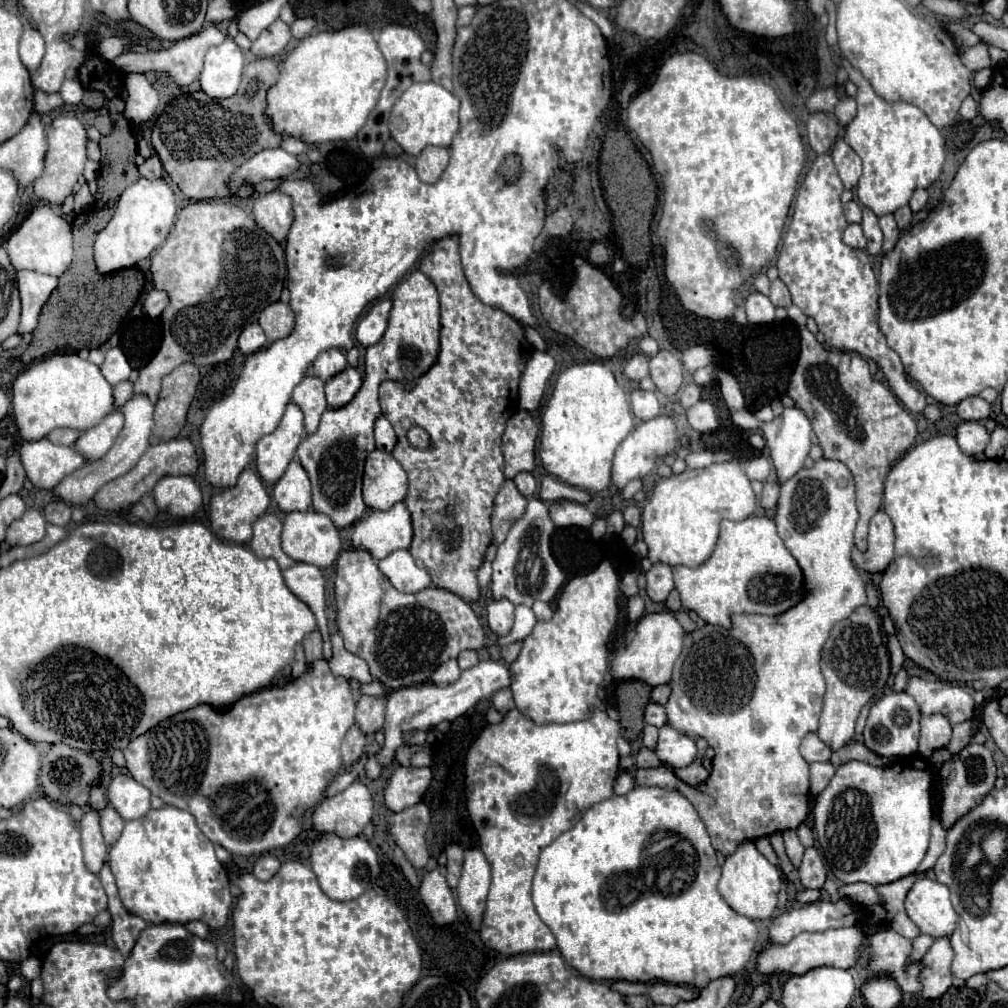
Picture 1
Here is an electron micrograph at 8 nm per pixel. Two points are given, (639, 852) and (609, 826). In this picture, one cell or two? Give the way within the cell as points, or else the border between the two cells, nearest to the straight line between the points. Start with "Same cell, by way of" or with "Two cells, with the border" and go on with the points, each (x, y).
Same cell, by way of (619, 847)

